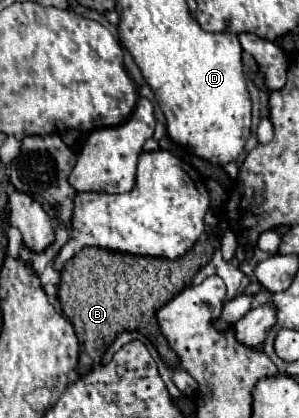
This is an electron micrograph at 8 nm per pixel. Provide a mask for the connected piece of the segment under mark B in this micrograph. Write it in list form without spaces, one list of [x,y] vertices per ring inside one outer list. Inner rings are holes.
[[[204,239],[204,241],[198,241],[184,257],[180,257],[176,261],[162,259],[162,257],[140,257],[140,255],[128,255],[128,253],[112,253],[112,251],[104,251],[104,249],[96,249],[96,247],[84,247],[80,253],[76,253],[64,265],[64,269],[60,271],[58,303],[60,303],[60,309],[62,309],[64,317],[74,325],[78,341],[82,345],[82,349],[80,349],[80,363],[78,363],[80,375],[88,373],[88,357],[92,357],[92,361],[98,363],[100,357],[104,355],[104,351],[108,349],[108,345],[122,331],[138,331],[138,333],[142,333],[158,349],[158,353],[160,353],[162,361],[166,363],[166,367],[168,369],[178,369],[180,367],[180,359],[170,349],[170,345],[164,339],[164,335],[160,333],[154,315],[156,315],[156,311],[160,307],[164,307],[168,301],[172,301],[186,285],[192,283],[194,275],[210,261],[214,249],[218,249],[218,241]]]

